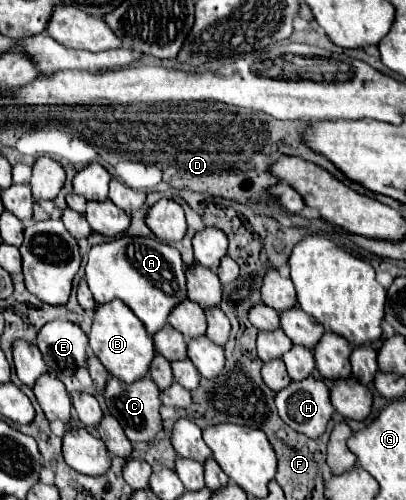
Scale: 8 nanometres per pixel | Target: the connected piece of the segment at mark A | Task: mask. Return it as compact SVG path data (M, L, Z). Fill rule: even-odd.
M121 237L117 241L91 247L85 267L85 279L97 303L121 299L145 325L149 335L155 335L167 325L171 311L187 299L187 277L181 253L165 243L145 237Z

